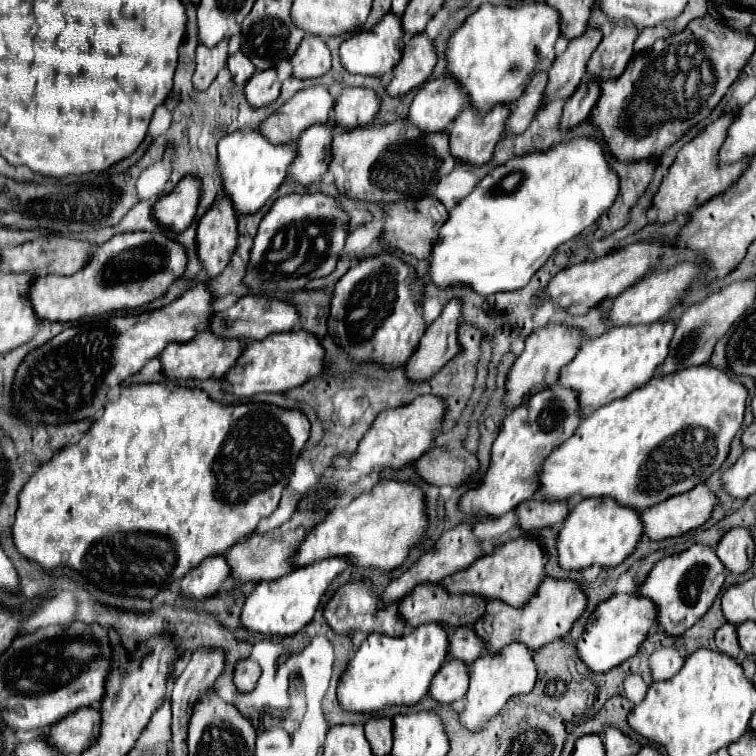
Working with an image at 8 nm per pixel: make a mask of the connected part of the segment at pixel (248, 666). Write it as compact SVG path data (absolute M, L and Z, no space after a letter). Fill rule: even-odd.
M246 658L246 660L240 660L236 664L236 670L234 670L234 684L240 692L250 692L256 688L256 682L260 678L260 666L258 662Z

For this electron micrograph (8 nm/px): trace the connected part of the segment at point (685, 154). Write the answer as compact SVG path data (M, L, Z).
M732 114L722 116L720 120L708 124L694 140L686 142L684 148L678 152L674 164L670 166L668 174L664 176L664 180L660 184L656 196L652 198L652 208L658 212L656 214L658 224L668 224L678 214L688 214L692 210L692 206L700 206L706 200L722 194L744 172L744 168L748 166L748 160L742 160L738 164L728 164L728 166L720 166L716 162L718 150L720 150L720 146L724 142L724 134L726 134L726 130L730 126L730 120L732 120Z

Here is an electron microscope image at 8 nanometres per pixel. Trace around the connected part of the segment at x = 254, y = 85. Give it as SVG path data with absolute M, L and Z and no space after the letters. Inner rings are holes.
M264 70L264 72L256 72L252 76L252 80L248 80L248 84L244 86L244 94L246 100L252 108L262 108L272 104L278 94L280 94L280 80L276 76L276 70Z

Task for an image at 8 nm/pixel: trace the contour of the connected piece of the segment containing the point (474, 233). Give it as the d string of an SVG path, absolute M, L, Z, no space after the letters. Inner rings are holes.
M574 138L570 142L556 144L548 152L532 152L512 158L490 170L472 194L450 210L448 220L434 240L428 274L440 288L468 286L480 296L518 290L530 282L560 244L590 228L600 214L614 204L616 196L618 176L610 170L600 144L592 138Z

